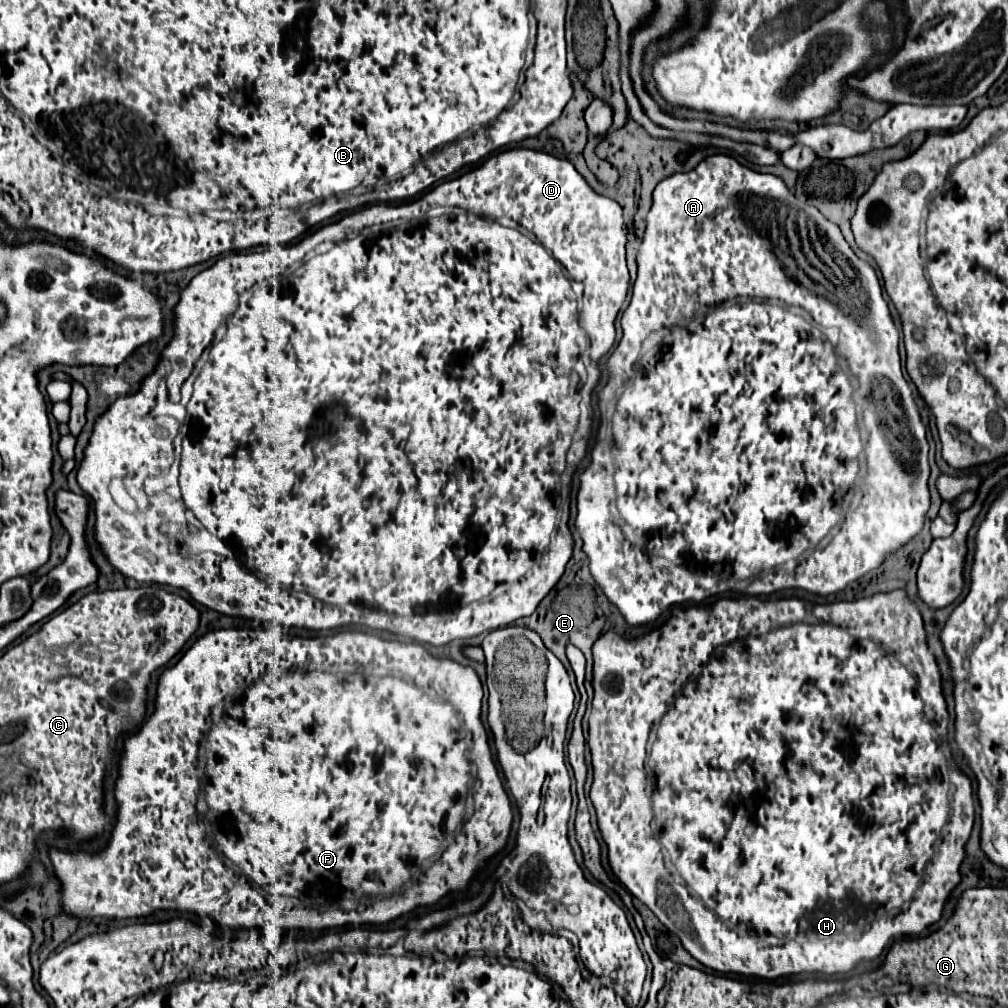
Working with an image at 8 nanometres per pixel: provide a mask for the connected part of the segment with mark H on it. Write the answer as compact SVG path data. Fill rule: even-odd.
M902 590L878 592L854 602L836 604L808 604L806 600L795 600L793 597L764 600L748 596L720 598L710 606L710 610L702 606L676 607L662 626L644 636L622 638L616 632L606 632L594 642L592 656L594 698L588 738L594 782L590 790L590 800L598 816L600 834L608 846L610 868L614 876L658 916L668 932L680 938L682 946L700 964L722 974L758 976L766 980L806 972L846 974L854 970L862 960L872 960L880 956L886 942L890 942L892 938L918 936L924 928L942 918L944 906L952 890L960 884L964 846L970 838L974 824L973 788L970 778L952 760L950 748L944 754L940 746L940 739L947 742L948 726L940 670L934 654L928 650L926 644L922 614L916 602L910 600ZM671 708L674 716L667 715ZM874 904L886 908L886 912L900 912L894 918L874 914L866 916L864 906L874 908Z

